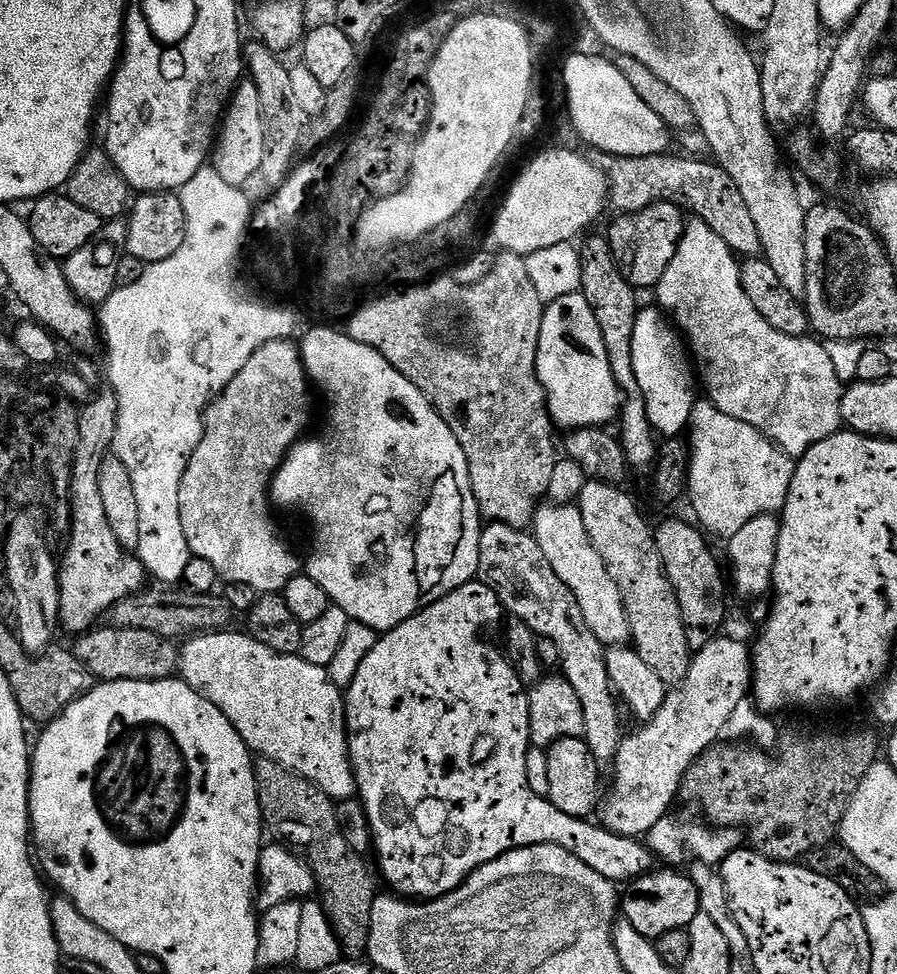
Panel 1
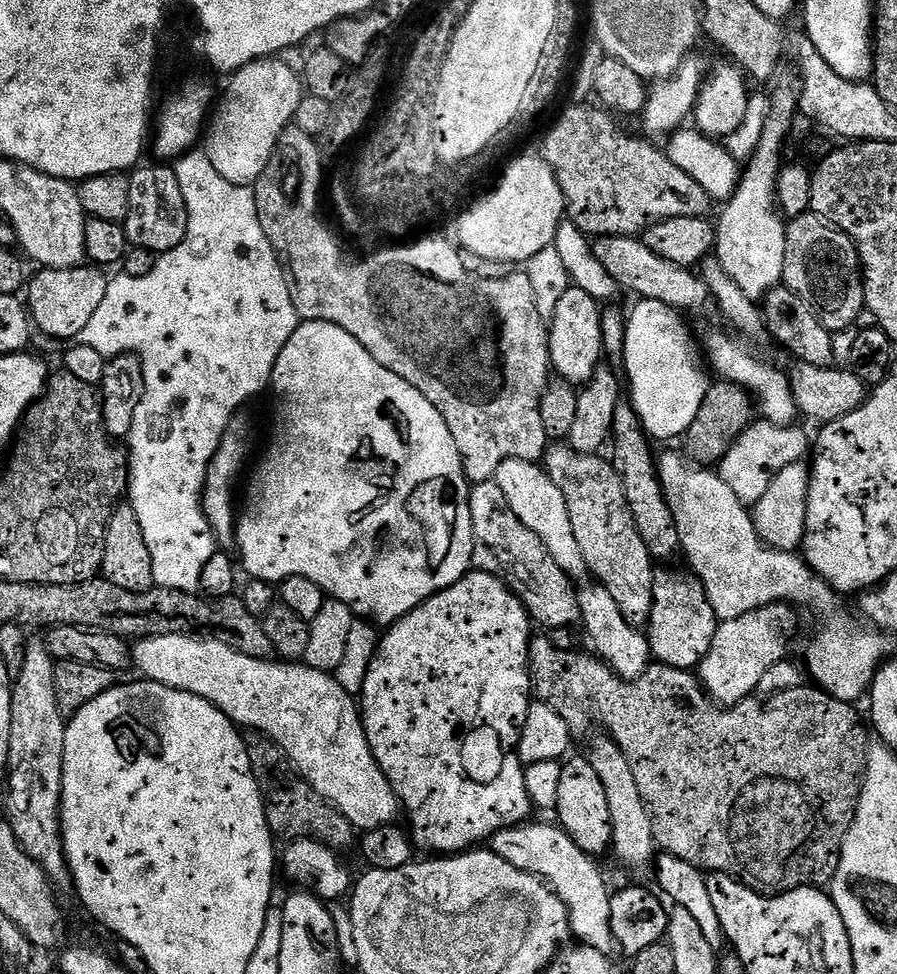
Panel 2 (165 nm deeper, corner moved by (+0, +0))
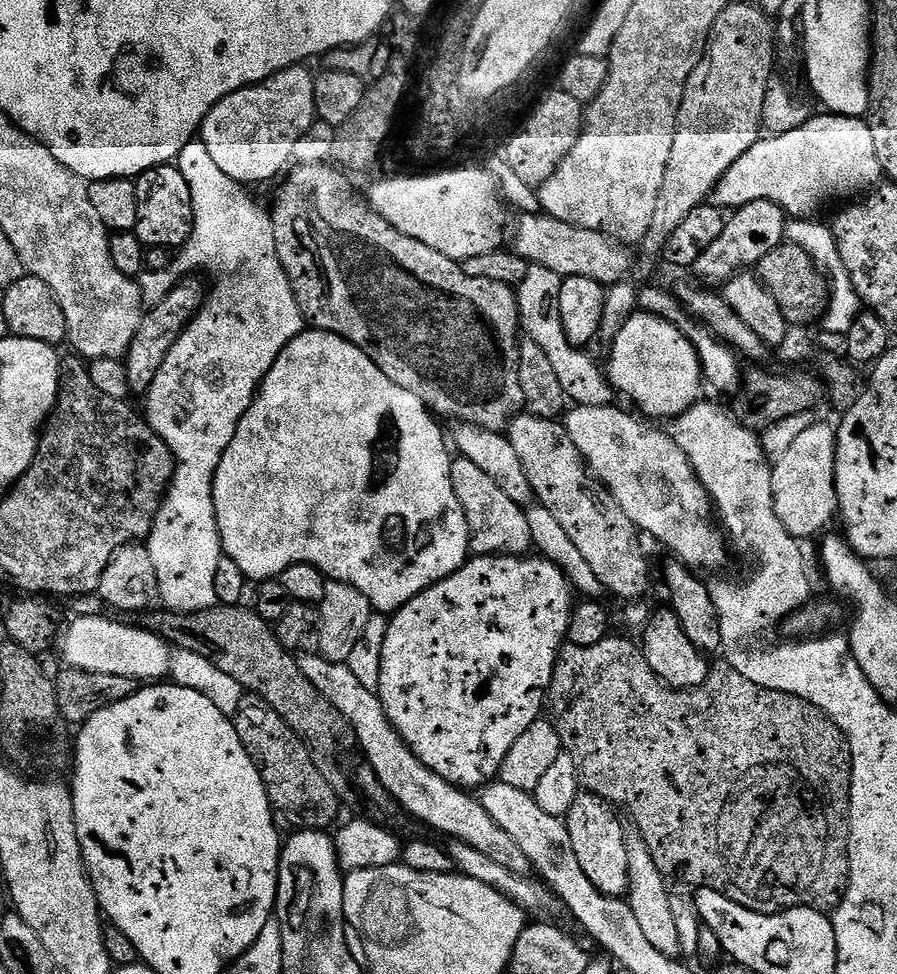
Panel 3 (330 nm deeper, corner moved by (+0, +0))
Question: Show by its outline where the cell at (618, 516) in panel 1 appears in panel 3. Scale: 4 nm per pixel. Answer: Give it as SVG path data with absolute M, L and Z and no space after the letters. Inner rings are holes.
M521 414L512 419L506 435L518 454L518 462L522 462L522 470L526 470L526 478L535 499L554 514L555 521L566 530L574 545L578 546L605 590L621 596L624 602L639 601L643 597L640 595L648 588L648 560L644 557L643 546L640 545L641 533L636 524L626 518L626 510L618 506L610 490L592 475L587 460L582 458L578 446L574 446L574 442L570 440L570 434L564 431L563 423L559 419L547 420L531 414Z

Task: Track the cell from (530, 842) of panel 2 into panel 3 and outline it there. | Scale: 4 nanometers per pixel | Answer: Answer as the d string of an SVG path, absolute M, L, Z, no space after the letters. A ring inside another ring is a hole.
M319 654L301 655L299 661L302 674L314 682L314 690L318 690L318 694L322 694L322 698L326 698L326 702L330 702L330 706L348 720L348 725L356 733L359 751L364 751L368 759L367 767L375 772L389 797L393 796L414 819L442 832L446 838L461 840L474 846L474 850L482 850L482 854L486 854L486 858L494 858L498 866L506 866L506 870L521 874L529 871L528 859L518 842L514 842L514 838L510 838L510 834L506 834L506 830L486 814L479 799L471 791L458 788L434 774L412 753L398 730L394 730L379 695L366 690L366 686L358 682L354 670L350 670L347 664L330 662Z

